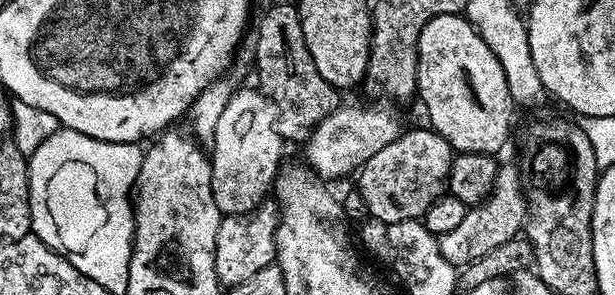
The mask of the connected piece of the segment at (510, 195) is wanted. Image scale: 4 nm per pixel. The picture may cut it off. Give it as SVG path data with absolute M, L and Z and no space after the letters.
M500 166L495 178L494 191L484 202L472 206L465 213L461 225L455 226L449 233L438 236L441 255L456 269L461 269L477 261L477 257L485 257L485 253L497 249L497 245L505 245L505 241L516 238L524 230L526 222L527 200L518 166Z

